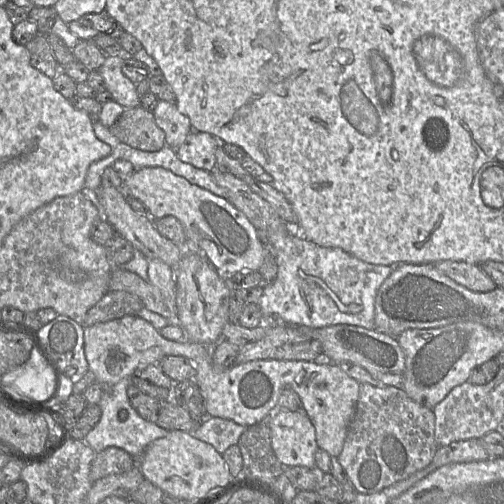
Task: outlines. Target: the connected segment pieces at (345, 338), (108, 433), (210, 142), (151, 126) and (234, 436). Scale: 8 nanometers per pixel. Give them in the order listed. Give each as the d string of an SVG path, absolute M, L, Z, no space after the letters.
M338 324L323 328L303 330L321 344L322 354L328 356L333 363L343 362L358 365L385 386L401 388L404 381L406 356L397 338L368 330L359 326Z
M124 378L109 388L103 387L98 404L101 408L101 418L86 435L84 441L95 453L101 452L108 447L121 448L136 459L136 463L139 464L139 459L146 446L158 438L165 437L168 430L140 417L127 397L127 388L130 384L130 378Z
M191 131L176 151L178 158L192 166L212 172L216 166L216 149L220 143L209 133Z
M140 105L125 109L109 128L121 142L132 148L155 152L165 146L165 133L156 124L152 112Z
M206 416L202 423L196 425L193 432L188 433L212 445L217 452L223 454L230 446L238 444L246 428L232 420Z

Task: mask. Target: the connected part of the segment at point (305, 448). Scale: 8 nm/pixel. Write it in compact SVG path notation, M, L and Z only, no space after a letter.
M276 407L271 420L271 445L285 466L316 467L315 453L319 447L315 427L305 411Z

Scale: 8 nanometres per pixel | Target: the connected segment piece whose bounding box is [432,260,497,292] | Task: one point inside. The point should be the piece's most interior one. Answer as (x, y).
(471, 276)

